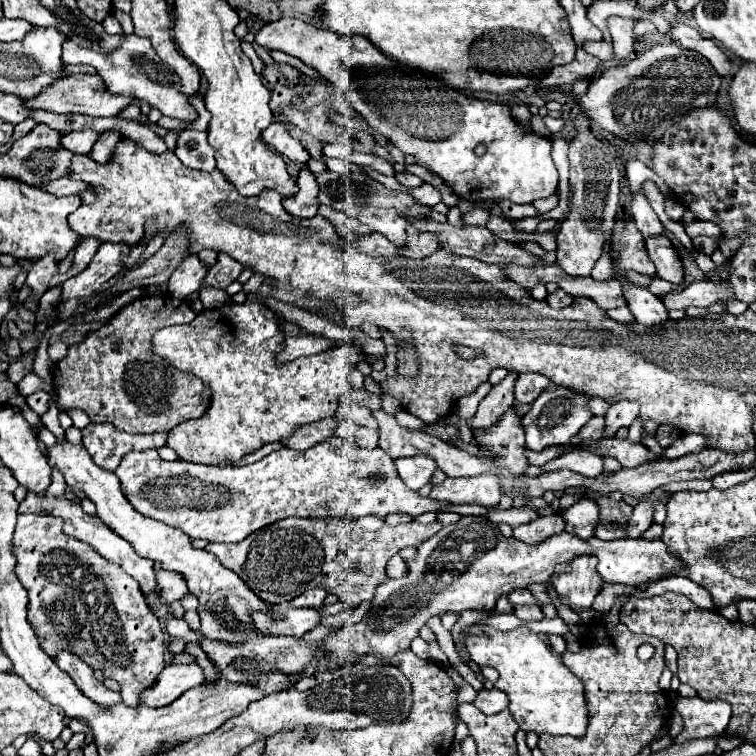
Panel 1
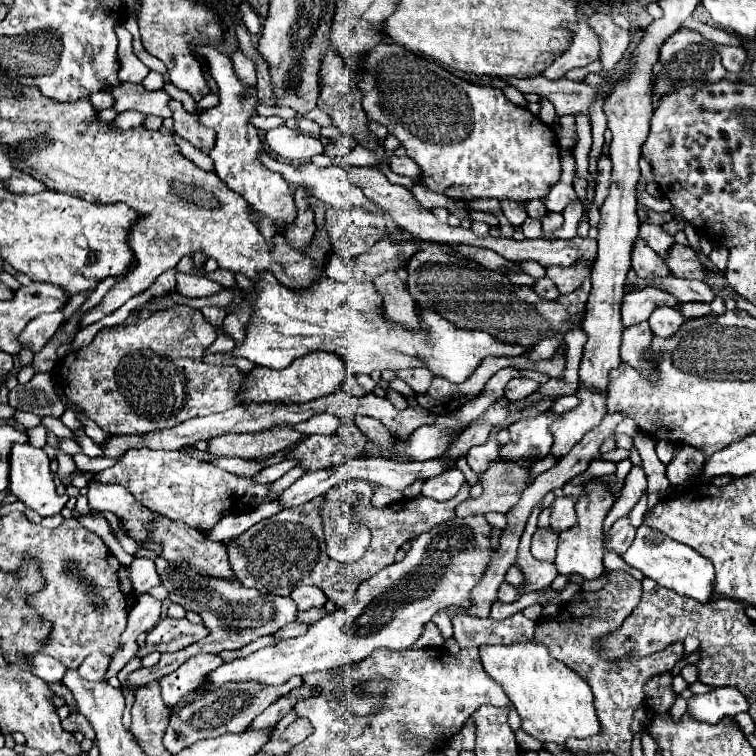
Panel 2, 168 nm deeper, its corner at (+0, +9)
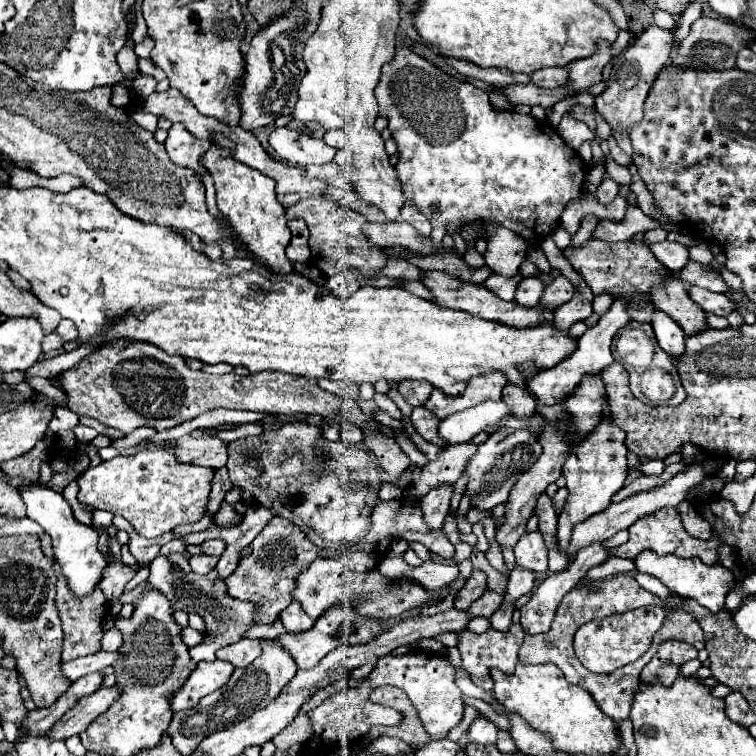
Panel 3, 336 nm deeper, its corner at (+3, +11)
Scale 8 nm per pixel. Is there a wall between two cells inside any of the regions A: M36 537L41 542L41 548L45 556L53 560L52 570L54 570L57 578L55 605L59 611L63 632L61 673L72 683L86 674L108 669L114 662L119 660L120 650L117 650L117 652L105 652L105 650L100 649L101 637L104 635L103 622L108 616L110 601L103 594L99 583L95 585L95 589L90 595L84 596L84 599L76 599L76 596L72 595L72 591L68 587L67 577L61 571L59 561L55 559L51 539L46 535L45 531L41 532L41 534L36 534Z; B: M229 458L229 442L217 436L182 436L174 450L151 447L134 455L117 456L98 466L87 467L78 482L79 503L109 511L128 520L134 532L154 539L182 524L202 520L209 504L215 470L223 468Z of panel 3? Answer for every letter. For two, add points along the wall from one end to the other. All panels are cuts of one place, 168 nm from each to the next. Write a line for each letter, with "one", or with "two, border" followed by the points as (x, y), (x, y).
A: two, border (100, 649), (81, 656), (62, 663)
B: two, border (173, 450), (175, 457), (179, 460), (210, 466), (215, 469)

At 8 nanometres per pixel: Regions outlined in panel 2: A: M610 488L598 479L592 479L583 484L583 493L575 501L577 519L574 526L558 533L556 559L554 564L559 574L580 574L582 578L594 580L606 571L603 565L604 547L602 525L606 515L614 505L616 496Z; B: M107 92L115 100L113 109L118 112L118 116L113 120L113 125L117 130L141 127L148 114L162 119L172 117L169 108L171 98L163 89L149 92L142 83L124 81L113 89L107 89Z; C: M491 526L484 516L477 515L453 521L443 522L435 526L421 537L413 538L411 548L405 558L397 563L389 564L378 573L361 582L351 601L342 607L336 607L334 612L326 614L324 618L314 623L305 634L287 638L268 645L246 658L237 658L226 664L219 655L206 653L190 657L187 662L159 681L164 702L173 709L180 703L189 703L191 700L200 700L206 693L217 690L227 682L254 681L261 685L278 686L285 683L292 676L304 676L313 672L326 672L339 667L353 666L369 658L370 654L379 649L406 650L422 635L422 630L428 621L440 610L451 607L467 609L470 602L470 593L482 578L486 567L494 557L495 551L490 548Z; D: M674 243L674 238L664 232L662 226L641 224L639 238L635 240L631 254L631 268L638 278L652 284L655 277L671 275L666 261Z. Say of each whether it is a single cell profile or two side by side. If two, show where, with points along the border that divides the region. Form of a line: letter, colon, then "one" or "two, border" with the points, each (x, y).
A: one
B: two, border (118, 113), (134, 109), (146, 115)
C: two, border (224, 664), (218, 666), (208, 676), (206, 684), (192, 699)
D: two, border (639, 236), (652, 249), (665, 261)

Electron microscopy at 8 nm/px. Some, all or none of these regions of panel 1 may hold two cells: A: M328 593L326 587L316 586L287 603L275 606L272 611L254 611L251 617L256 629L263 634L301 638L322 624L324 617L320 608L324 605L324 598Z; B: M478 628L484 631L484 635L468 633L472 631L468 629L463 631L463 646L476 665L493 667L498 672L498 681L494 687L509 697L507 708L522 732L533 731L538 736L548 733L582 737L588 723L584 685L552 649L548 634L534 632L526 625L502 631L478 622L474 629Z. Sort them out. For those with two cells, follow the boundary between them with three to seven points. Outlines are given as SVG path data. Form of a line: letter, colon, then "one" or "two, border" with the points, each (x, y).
A: two, border (288, 604), (295, 607), (312, 606), (319, 608)
B: one

